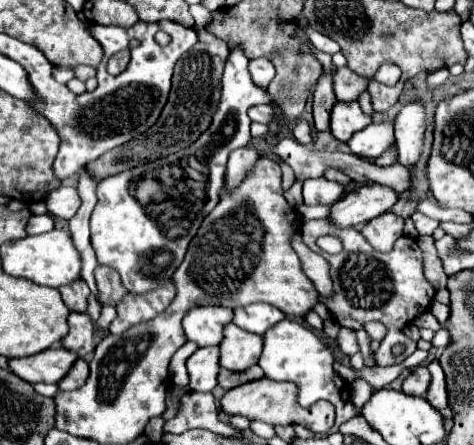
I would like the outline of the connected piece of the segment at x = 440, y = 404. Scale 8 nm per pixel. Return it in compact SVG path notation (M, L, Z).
M433 359L427 369L431 371L433 379L431 379L431 385L429 385L427 393L425 393L425 399L427 399L435 409L443 409L443 407L447 407L447 383L445 383L445 373L443 373L443 369L441 369L441 365L439 365L437 359Z

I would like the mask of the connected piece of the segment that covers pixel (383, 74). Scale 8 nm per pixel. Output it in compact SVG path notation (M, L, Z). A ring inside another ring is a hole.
M383 65L379 71L377 71L377 81L397 81L399 79L399 69L395 65Z

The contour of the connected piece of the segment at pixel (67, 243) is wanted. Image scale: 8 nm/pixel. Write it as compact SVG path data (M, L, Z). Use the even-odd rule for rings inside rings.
M53 229L49 233L25 237L19 241L9 241L1 245L1 257L3 257L1 265L5 273L13 277L29 279L43 287L61 287L81 279L81 255L73 245L71 235L61 229Z

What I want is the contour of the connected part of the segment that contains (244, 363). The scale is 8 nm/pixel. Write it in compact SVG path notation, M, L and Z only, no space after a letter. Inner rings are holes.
M229 323L225 327L225 339L219 347L221 347L221 367L239 373L257 365L263 351L263 337Z

